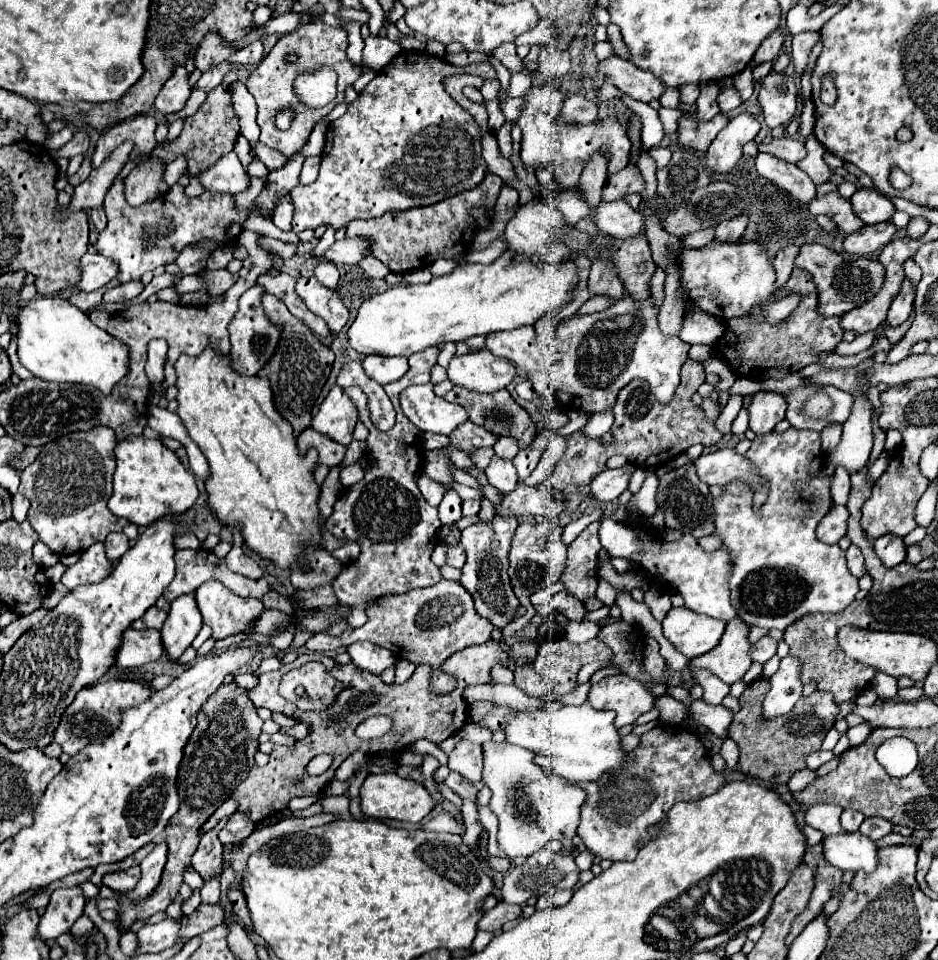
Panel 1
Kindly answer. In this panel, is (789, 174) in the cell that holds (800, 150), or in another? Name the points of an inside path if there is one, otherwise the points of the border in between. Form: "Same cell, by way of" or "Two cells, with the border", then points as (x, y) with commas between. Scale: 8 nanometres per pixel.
Two cells, with the border (759, 152), (771, 153), (772, 155), (775, 155), (776, 157), (783, 159), (784, 161), (793, 164), (798, 164)

